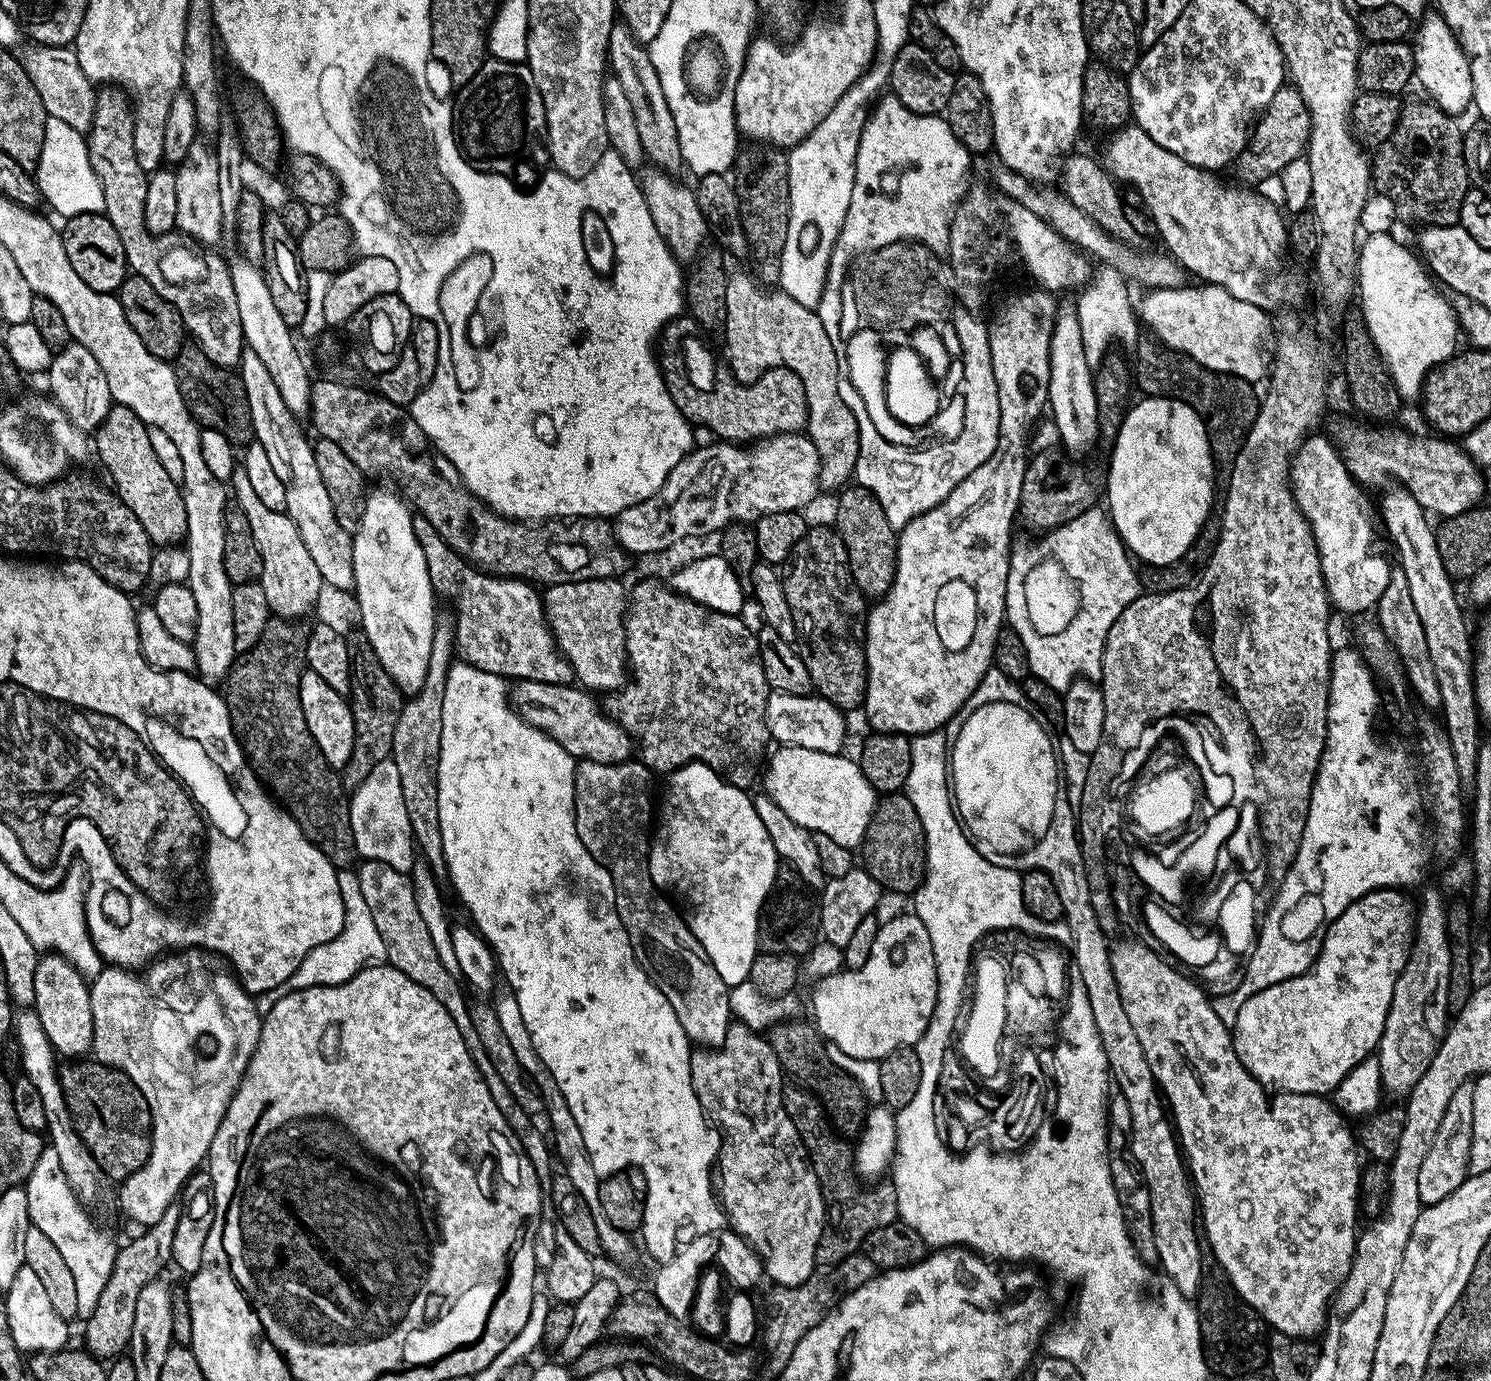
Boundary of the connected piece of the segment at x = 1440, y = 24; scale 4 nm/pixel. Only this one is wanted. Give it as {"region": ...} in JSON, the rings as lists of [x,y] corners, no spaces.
{"region":[[[1428,14],[1419,21],[1414,40],[1415,36],[1415,79],[1418,82],[1420,80],[1421,86],[1428,91],[1426,96],[1431,103],[1437,104],[1449,116],[1459,117],[1460,112],[1466,111],[1472,104],[1474,82],[1468,56],[1461,48],[1460,41],[1456,39],[1456,33],[1444,21],[1443,16]]]}

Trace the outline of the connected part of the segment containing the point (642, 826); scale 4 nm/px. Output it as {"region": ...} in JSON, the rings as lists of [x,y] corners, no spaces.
{"region":[[[636,758],[623,760],[621,764],[607,764],[593,760],[579,761],[576,765],[574,782],[578,838],[582,838],[582,846],[586,846],[588,853],[604,867],[614,882],[616,909],[622,918],[622,926],[626,926],[634,958],[642,966],[648,979],[654,982],[654,986],[658,986],[658,990],[666,994],[666,1002],[674,1006],[674,1014],[678,1014],[678,1022],[682,1022],[682,1030],[686,1030],[689,1041],[693,1045],[715,1050],[726,1038],[728,1026],[734,1020],[728,997],[729,988],[726,982],[722,982],[722,978],[718,978],[718,970],[714,970],[706,950],[702,950],[698,938],[694,938],[694,934],[688,929],[687,919],[677,911],[673,901],[661,889],[654,886],[650,878],[648,869],[650,836],[644,831],[647,828],[649,831],[654,820],[652,779],[654,779],[652,769],[647,768]]]}

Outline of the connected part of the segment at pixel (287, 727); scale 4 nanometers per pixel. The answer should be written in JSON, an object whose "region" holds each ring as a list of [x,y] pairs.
{"region":[[[292,618],[269,619],[266,630],[262,630],[262,638],[258,638],[256,645],[239,653],[233,660],[232,669],[222,684],[222,695],[230,714],[232,733],[240,743],[244,759],[255,772],[256,779],[279,801],[284,811],[295,818],[302,834],[306,834],[310,843],[318,846],[318,850],[322,850],[322,854],[326,854],[326,858],[337,869],[344,870],[358,856],[354,831],[351,830],[349,797],[337,769],[328,765],[326,758],[322,758],[322,750],[318,750],[318,742],[310,738],[306,714],[302,714],[300,679],[306,671],[304,655],[309,629],[300,624],[303,623]]]}

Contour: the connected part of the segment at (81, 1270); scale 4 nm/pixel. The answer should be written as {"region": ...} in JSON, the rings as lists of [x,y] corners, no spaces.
{"region":[[[51,1146],[40,1151],[38,1162],[26,1181],[28,1190],[28,1218],[31,1227],[42,1230],[54,1246],[58,1246],[58,1254],[62,1254],[62,1262],[74,1274],[74,1290],[78,1290],[78,1310],[76,1316],[87,1318],[93,1314],[99,1295],[106,1287],[114,1268],[117,1245],[104,1232],[99,1232],[87,1216],[85,1205],[74,1194],[74,1190],[66,1182],[62,1174],[62,1166],[58,1162],[58,1154]]]}

